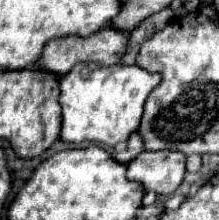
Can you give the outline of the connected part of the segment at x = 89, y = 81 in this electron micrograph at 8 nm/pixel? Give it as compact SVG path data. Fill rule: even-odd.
M79 63L75 65L67 75L61 77L61 97L59 103L63 107L63 129L61 139L65 143L101 143L105 147L115 147L117 143L127 143L131 133L139 129L139 121L143 119L143 105L151 93L159 85L161 77L155 73L149 73L141 69L139 65L111 65L101 67L95 63Z

